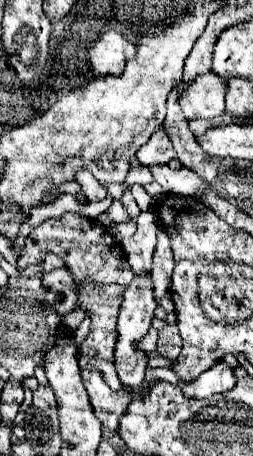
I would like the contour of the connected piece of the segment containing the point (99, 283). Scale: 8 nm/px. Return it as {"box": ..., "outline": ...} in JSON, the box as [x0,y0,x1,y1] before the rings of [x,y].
{"box":[18,212,134,392],"outline":[[[66,212],[62,218],[46,220],[32,230],[32,234],[26,240],[22,258],[18,260],[18,268],[36,264],[38,262],[36,258],[42,252],[52,252],[64,260],[66,270],[72,274],[72,278],[76,282],[78,304],[82,304],[82,308],[88,312],[88,316],[92,320],[90,334],[82,342],[80,368],[98,370],[100,376],[104,378],[104,382],[114,392],[120,390],[122,384],[114,370],[114,344],[118,338],[116,320],[118,320],[118,310],[120,310],[120,302],[122,302],[122,292],[124,292],[126,284],[130,284],[134,278],[122,246],[96,220],[82,216],[78,212]]]}

